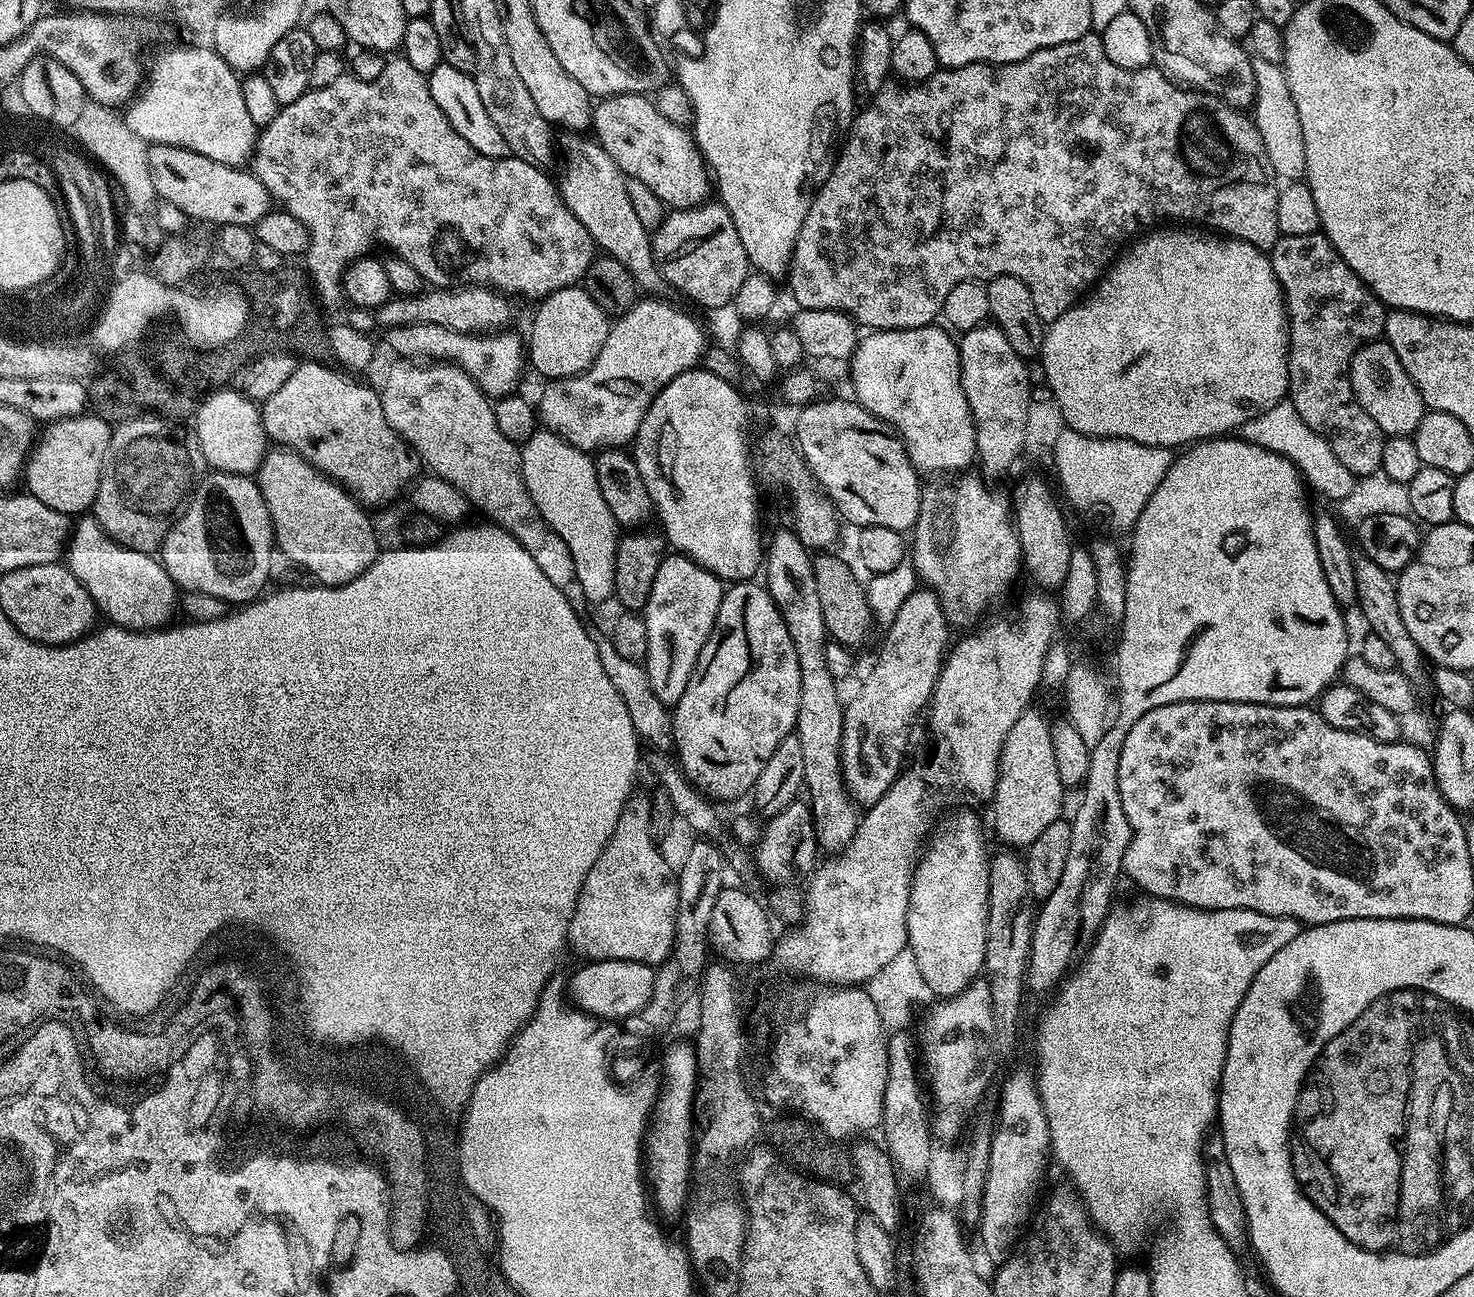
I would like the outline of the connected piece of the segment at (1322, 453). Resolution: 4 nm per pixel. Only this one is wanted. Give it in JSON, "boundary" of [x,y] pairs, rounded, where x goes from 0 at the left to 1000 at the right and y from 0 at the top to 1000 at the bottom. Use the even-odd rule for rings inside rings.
{"boundary":[[[873,307],[868,308],[864,313],[862,313],[862,316],[853,319],[853,322],[848,322],[848,325],[845,325],[842,328],[840,333],[843,338],[847,339],[851,344],[856,344],[864,350],[870,350],[872,352],[882,364],[885,374],[889,379],[891,376],[894,382],[899,382],[902,387],[907,387],[913,384],[917,378],[919,377],[921,368],[917,367],[916,362],[913,362],[913,359],[910,359],[910,356],[908,356],[908,352],[905,351],[905,347],[902,347],[900,338],[891,335],[891,332],[889,332],[889,328],[886,328],[886,325],[883,325],[883,319],[881,319],[881,316],[878,316],[877,309]]]}

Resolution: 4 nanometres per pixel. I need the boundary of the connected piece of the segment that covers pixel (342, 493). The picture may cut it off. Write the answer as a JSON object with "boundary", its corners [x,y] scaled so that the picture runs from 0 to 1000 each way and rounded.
{"boundary":[[[180,348],[175,372],[183,393],[187,422],[193,425],[194,431],[208,438],[215,451],[229,453],[240,449],[258,428],[259,420],[255,417],[252,401],[242,383],[208,357],[201,348]]]}

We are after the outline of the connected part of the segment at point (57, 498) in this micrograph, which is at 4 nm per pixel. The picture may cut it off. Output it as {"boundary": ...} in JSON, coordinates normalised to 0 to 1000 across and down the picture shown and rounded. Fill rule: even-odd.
{"boundary":[[[58,319],[33,326],[31,330],[33,331],[31,333],[29,331],[28,338],[18,359],[18,379],[24,382],[26,387],[31,387],[34,393],[43,395],[47,399],[59,396],[65,388],[77,328],[69,321]]]}

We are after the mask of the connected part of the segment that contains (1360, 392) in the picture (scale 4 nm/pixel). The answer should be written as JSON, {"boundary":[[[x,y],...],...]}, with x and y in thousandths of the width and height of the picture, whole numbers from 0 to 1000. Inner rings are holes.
{"boundary":[[[934,261],[923,265],[923,269],[917,274],[917,281],[915,286],[920,308],[935,325],[940,337],[957,336],[962,325],[965,325],[967,317],[966,308],[962,304],[957,288],[948,279],[948,273],[938,261]]]}

